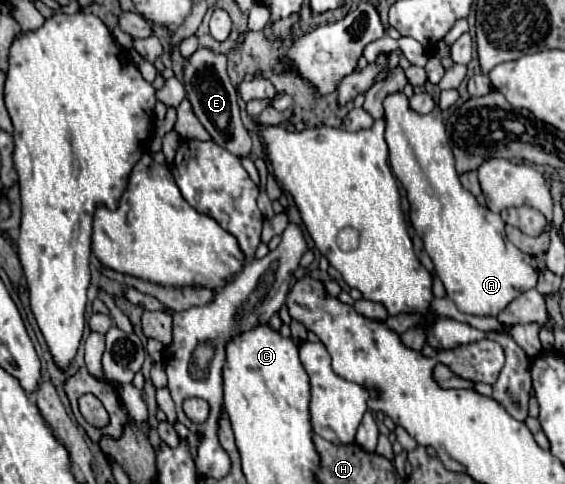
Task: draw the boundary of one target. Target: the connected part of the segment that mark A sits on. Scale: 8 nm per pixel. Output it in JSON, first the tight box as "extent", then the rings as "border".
{"extent":[383,92,537,318],"border":[[[395,92],[387,94],[383,110],[391,170],[407,190],[411,224],[435,264],[435,274],[441,274],[447,298],[455,302],[459,312],[495,318],[511,300],[535,288],[537,260],[507,242],[501,216],[479,206],[475,196],[461,186],[439,108],[431,114],[415,114],[409,98],[403,92]]]}

